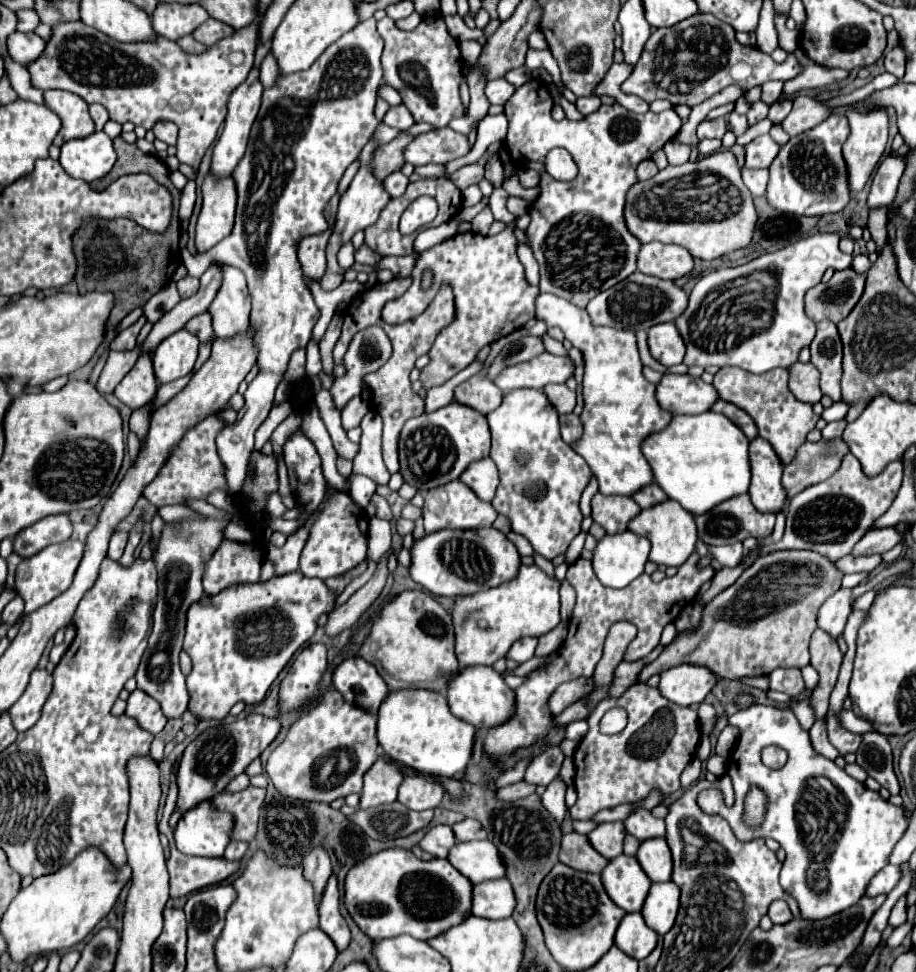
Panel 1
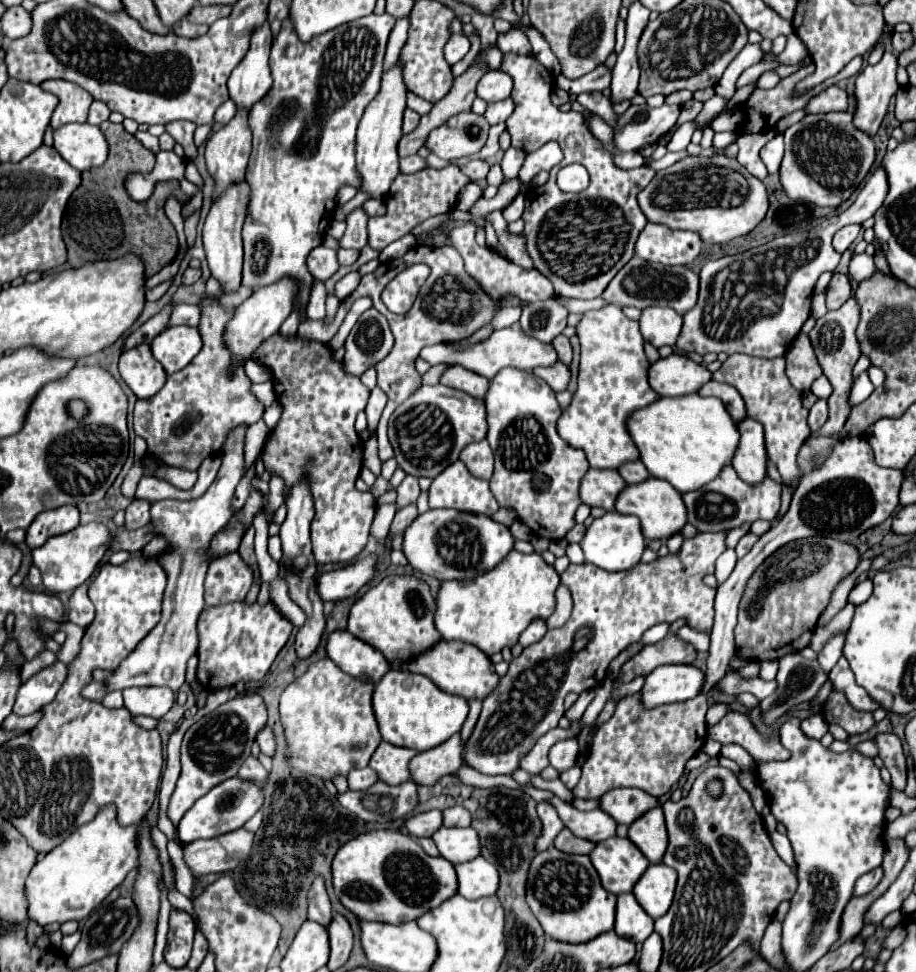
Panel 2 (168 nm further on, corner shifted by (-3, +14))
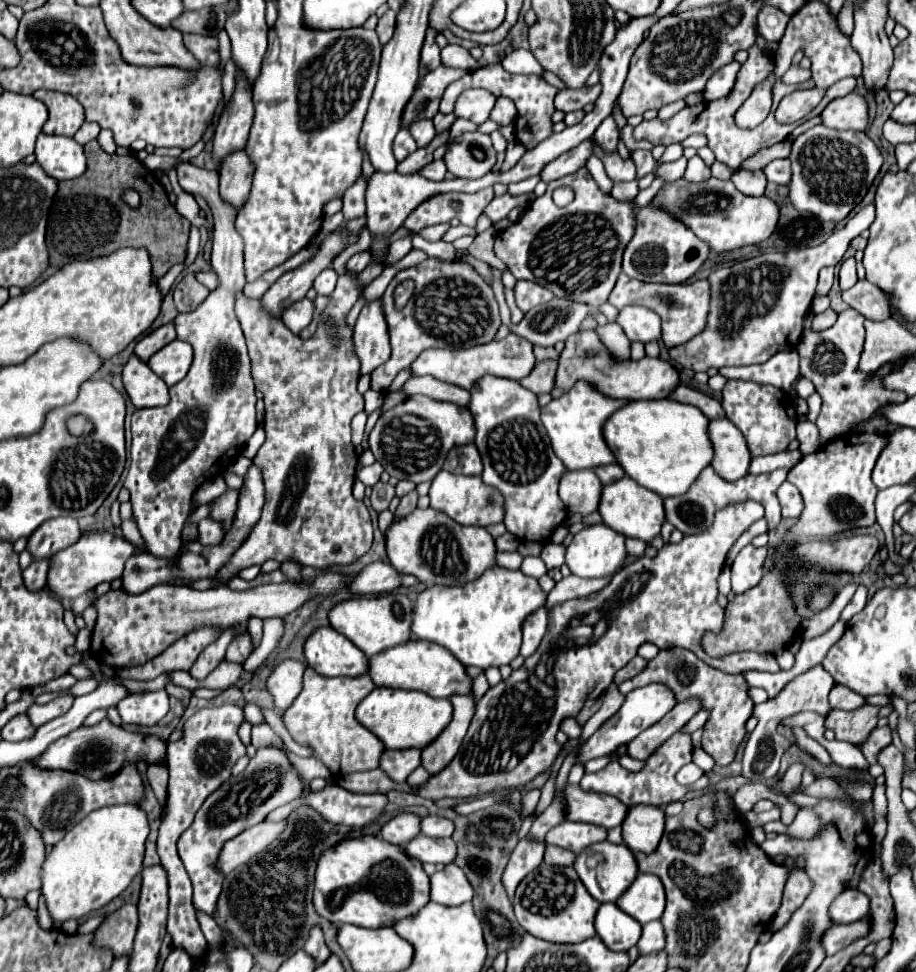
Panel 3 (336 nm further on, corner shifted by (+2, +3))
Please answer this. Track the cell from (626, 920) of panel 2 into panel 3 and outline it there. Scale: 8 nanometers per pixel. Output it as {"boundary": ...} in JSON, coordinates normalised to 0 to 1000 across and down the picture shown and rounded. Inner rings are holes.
{"boundary":[[[672,929],[655,931],[648,945],[651,962],[668,978],[686,978],[699,966],[701,954],[694,945],[686,943]]]}

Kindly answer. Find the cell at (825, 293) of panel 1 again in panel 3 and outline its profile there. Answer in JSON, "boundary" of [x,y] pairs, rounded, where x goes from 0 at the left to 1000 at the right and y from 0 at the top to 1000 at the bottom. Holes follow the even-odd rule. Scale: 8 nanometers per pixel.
{"boundary":[[[902,318],[900,322],[895,322],[895,324],[889,324],[889,328],[886,328],[886,336],[884,336],[884,341],[897,341],[897,338],[906,338],[910,332],[913,332],[913,320],[908,320],[908,318]]]}

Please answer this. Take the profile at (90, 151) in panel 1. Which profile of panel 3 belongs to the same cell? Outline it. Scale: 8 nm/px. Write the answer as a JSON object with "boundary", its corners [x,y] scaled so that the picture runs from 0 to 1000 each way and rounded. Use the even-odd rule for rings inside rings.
{"boundary":[[[44,137],[39,143],[39,168],[59,184],[81,184],[94,174],[94,162],[90,149],[83,149],[79,141]]]}

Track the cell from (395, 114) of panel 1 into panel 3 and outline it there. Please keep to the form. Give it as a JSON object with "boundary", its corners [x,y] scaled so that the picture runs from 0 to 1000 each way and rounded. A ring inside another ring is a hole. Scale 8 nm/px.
{"boundary":[[[437,133],[437,137],[430,141],[430,147],[428,147],[428,157],[432,166],[441,166],[454,153],[456,151],[454,151],[454,145],[450,145],[450,139],[443,133]]]}

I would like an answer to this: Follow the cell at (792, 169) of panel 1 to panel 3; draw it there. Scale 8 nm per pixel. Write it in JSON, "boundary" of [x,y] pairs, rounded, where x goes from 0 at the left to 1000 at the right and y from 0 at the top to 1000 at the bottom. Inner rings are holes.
{"boundary":[[[891,129],[876,137],[865,147],[865,186],[862,207],[873,217],[882,217],[900,227],[919,227],[943,205],[954,188],[961,172],[963,157],[945,137],[915,135]]]}

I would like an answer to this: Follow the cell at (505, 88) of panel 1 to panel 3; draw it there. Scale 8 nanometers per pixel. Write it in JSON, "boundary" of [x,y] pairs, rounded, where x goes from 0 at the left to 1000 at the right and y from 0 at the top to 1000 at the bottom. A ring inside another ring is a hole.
{"boundary":[[[509,92],[502,96],[496,108],[496,118],[513,122],[517,127],[528,127],[541,106],[541,100],[531,92]]]}

